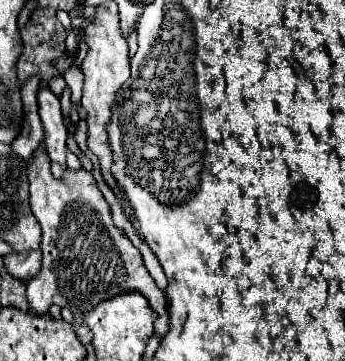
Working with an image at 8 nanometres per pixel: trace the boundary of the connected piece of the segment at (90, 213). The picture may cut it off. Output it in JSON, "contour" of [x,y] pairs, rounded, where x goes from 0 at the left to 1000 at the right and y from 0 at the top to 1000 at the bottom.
{"contour":[[[113,402],[107,418],[96,424],[84,463],[78,463],[84,507],[90,507],[90,584],[101,607],[119,623],[119,751],[78,784],[78,828],[90,856],[107,873],[125,873],[142,861],[154,823],[165,817],[165,778],[177,778],[177,806],[183,806],[183,850],[200,850],[212,867],[252,867],[264,861],[281,839],[322,828],[333,817],[351,817],[362,806],[403,806],[420,817],[432,834],[432,850],[461,873],[461,928],[472,934],[490,911],[490,873],[484,873],[484,839],[478,839],[478,812],[455,801],[443,767],[414,734],[409,701],[386,684],[374,657],[333,629],[322,607],[322,584],[310,557],[299,551],[275,490],[258,474],[212,474],[188,468],[188,485],[177,496],[159,496],[142,474],[142,435],[130,424],[130,407]]]}

